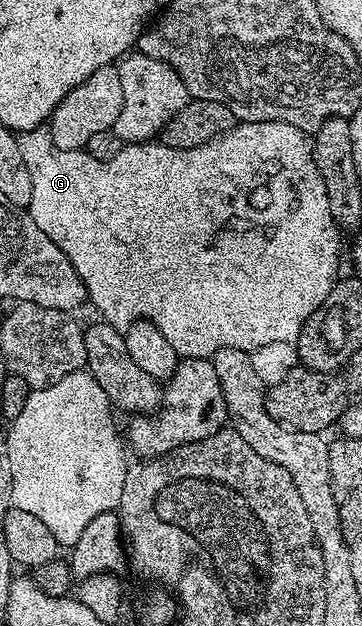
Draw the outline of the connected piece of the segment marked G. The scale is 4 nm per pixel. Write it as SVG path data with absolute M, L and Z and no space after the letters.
M245 121L215 141L207 141L205 145L175 149L163 143L128 143L114 159L105 161L92 158L84 149L60 150L44 131L25 132L19 138L19 143L26 171L30 171L32 188L26 212L32 216L34 223L38 223L38 227L42 227L42 231L46 231L46 235L50 235L50 239L54 239L54 243L58 243L58 247L62 247L66 259L70 259L74 271L78 271L86 287L90 305L100 309L99 316L121 331L143 321L151 323L159 333L166 335L166 343L174 347L177 358L211 359L223 349L255 351L268 343L295 342L306 319L310 319L310 315L322 307L321 297L298 297L298 287L300 283L304 285L304 277L308 277L306 281L312 285L318 285L316 289L322 295L322 277L341 276L341 226L330 211L326 183L318 171L318 163L314 163L312 141L303 129L281 121Z

